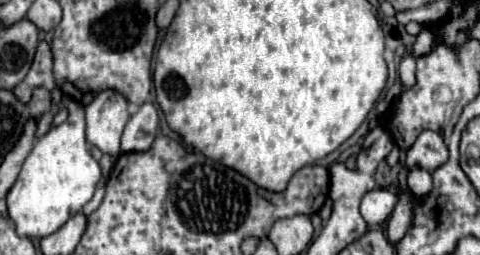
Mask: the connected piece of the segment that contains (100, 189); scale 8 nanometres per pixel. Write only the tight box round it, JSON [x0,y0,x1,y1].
[83,181,105,215]

